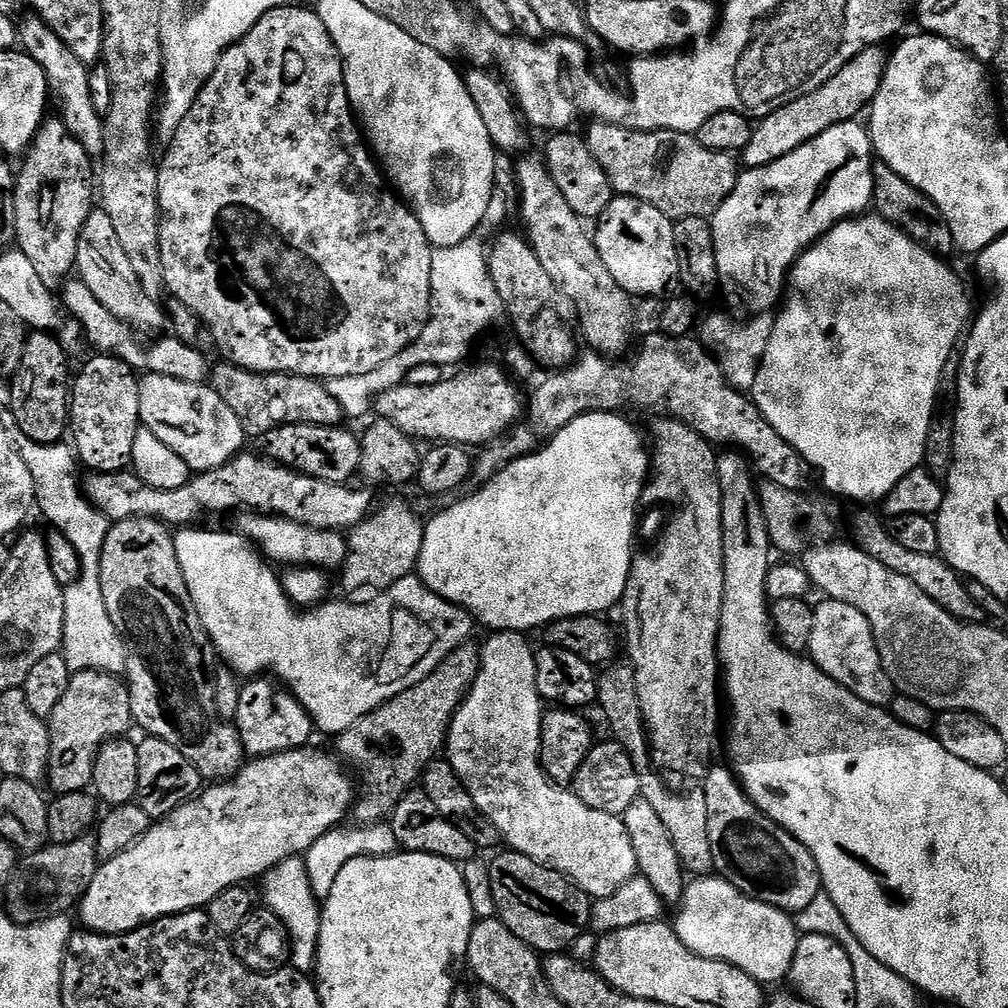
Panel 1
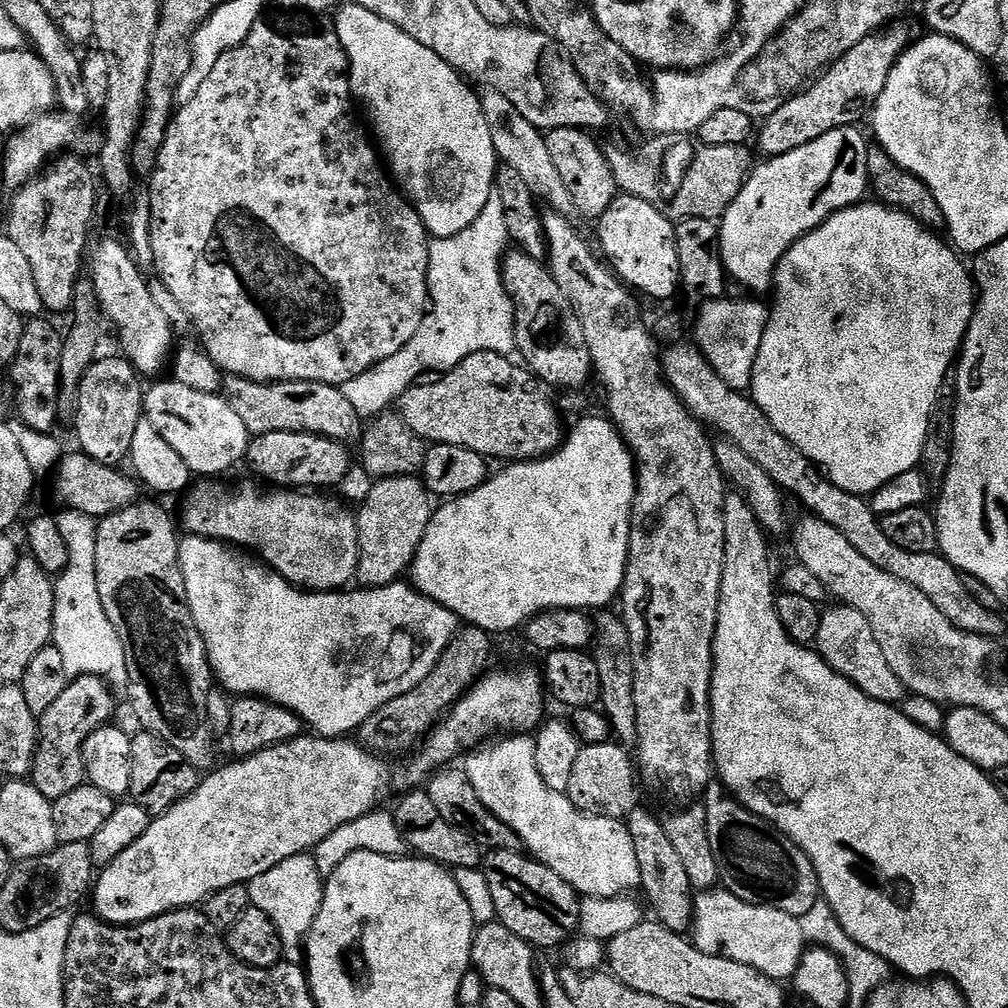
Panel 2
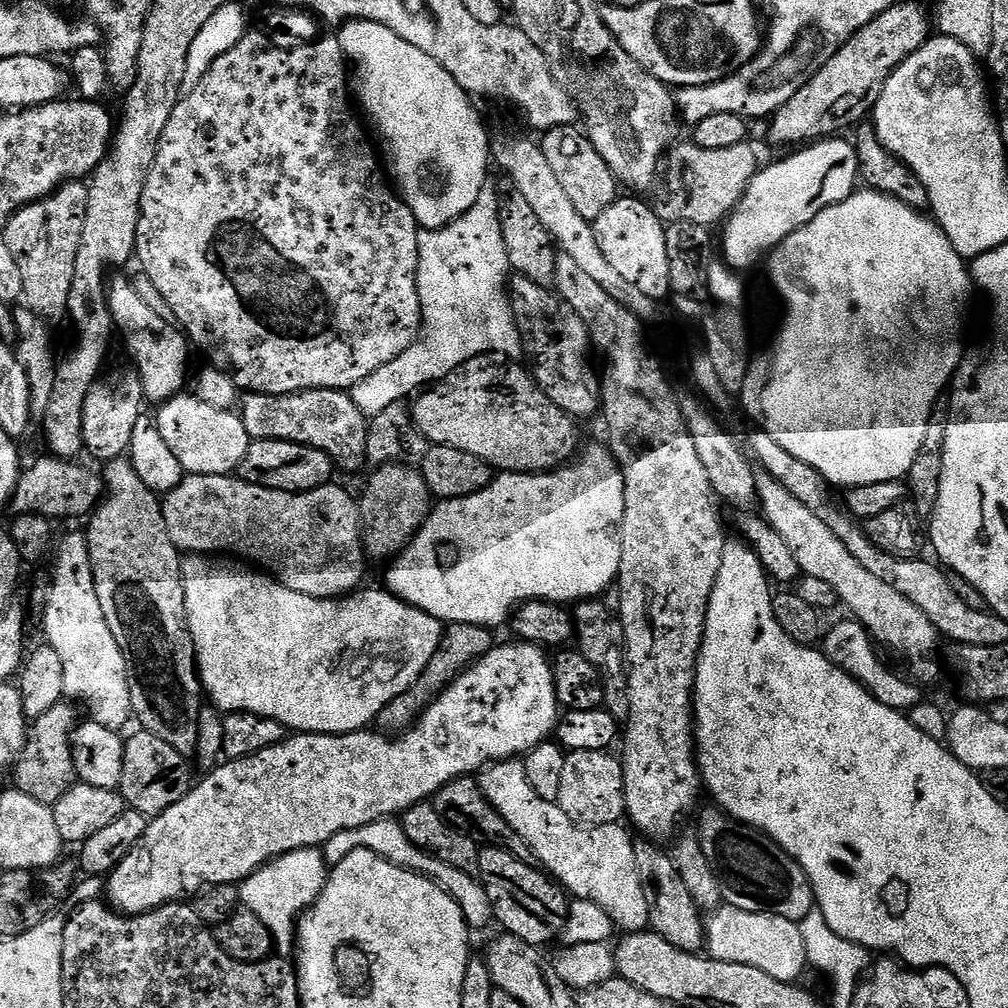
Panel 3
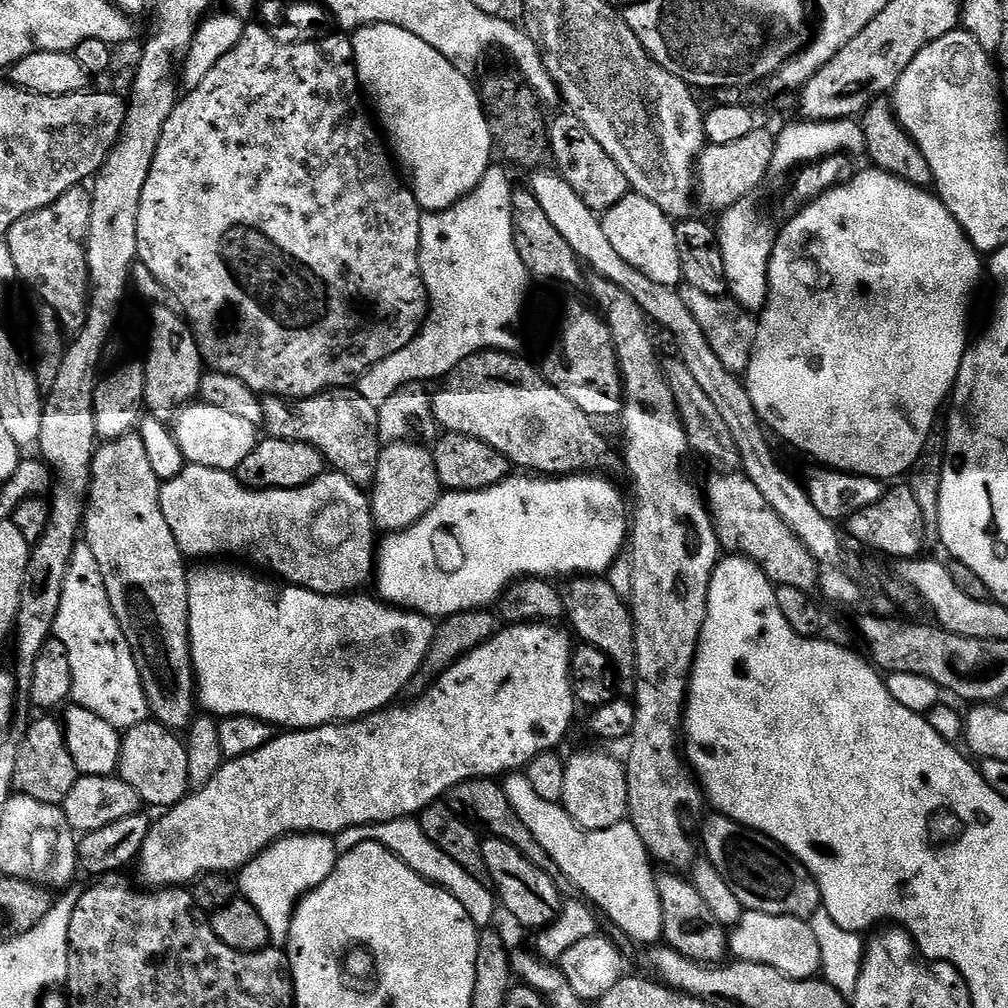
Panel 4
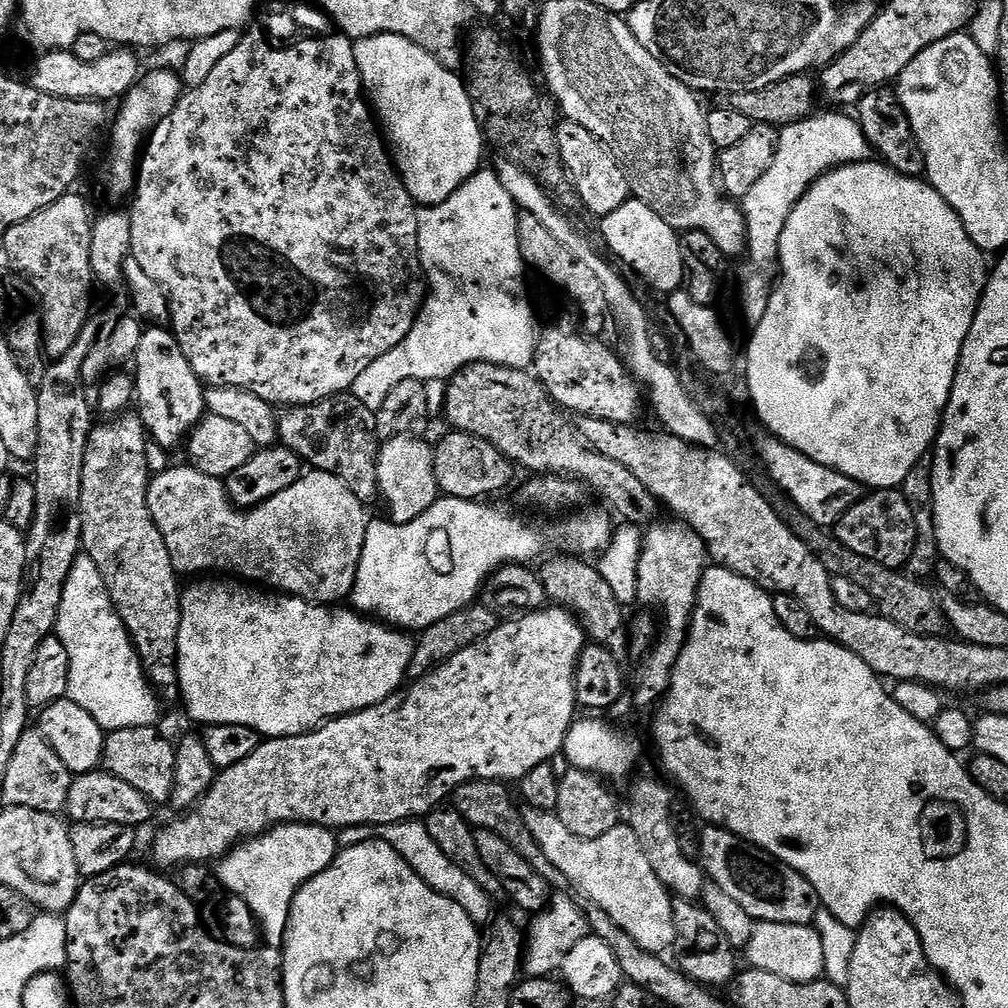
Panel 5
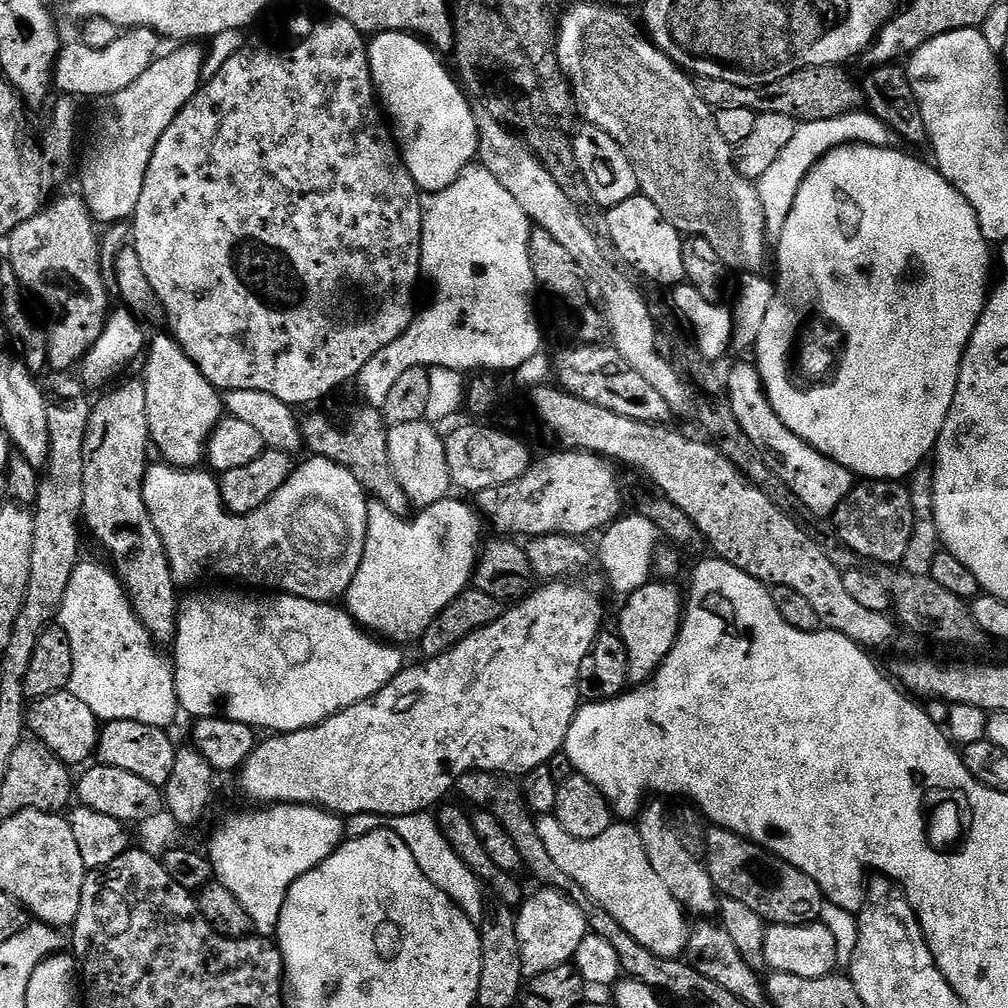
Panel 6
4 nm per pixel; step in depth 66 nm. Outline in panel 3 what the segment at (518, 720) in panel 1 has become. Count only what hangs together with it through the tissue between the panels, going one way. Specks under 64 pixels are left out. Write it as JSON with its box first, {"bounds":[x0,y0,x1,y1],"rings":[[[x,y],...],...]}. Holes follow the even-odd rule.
{"bounds":[482,758,654,933],"rings":[[[516,758],[491,765],[483,773],[482,787],[484,796],[498,810],[498,814],[506,818],[509,826],[523,838],[530,852],[541,860],[539,863],[573,897],[598,902],[598,906],[606,909],[619,927],[621,924],[625,928],[625,933],[642,932],[649,927],[654,904],[646,887],[642,860],[636,857],[632,836],[624,826],[581,826],[560,809],[559,803],[541,800],[536,795],[523,763]]]}

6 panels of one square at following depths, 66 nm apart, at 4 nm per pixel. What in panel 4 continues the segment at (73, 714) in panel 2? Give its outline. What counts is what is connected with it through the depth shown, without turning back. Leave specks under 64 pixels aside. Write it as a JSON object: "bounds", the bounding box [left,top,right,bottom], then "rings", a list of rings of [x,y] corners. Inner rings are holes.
{"bounds":[12,714,77,806],"rings":[[[44,714],[41,720],[31,721],[28,724],[28,733],[20,743],[16,753],[14,778],[12,779],[15,791],[21,796],[30,796],[38,802],[46,802],[57,806],[63,805],[66,794],[74,790],[77,778],[76,763],[68,749],[64,737],[64,725],[55,715]]]}

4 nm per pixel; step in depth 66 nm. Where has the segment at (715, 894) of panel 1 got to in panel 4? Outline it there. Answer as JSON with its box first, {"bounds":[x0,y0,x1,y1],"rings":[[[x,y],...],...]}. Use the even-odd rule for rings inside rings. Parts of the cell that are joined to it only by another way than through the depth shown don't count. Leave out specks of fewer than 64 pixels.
{"bounds":[730,911,821,980],"rings":[[[745,911],[740,923],[730,932],[730,952],[737,961],[749,960],[755,964],[765,964],[795,980],[811,980],[821,971],[820,947],[816,941],[813,925],[799,916],[775,916],[765,912]]]}

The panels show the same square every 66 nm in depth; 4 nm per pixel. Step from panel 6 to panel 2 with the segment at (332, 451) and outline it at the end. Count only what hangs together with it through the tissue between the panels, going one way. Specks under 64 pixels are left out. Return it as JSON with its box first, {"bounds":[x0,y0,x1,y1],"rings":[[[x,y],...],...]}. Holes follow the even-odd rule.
{"bounds":[222,376,365,446],"rings":[[[228,376],[222,384],[222,395],[230,409],[242,418],[251,437],[275,432],[305,432],[325,436],[345,446],[352,446],[363,436],[365,421],[350,406],[340,386],[305,380],[287,380],[263,384],[246,378]]]}

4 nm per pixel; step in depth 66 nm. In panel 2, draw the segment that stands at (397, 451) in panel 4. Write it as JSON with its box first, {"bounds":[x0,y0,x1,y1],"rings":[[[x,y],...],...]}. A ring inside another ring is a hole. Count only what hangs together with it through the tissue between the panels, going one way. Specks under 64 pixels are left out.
{"bounds":[355,476,434,590],"rings":[[[395,476],[376,480],[373,485],[360,512],[355,513],[360,551],[355,583],[364,590],[397,583],[403,577],[400,575],[411,569],[434,511],[433,497],[424,487],[423,479],[416,476]]]}

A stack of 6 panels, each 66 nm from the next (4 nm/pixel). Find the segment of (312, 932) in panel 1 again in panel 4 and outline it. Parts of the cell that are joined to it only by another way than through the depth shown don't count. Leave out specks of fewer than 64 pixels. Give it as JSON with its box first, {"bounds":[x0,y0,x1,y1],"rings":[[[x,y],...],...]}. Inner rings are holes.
{"bounds":[238,832,338,946],"rings":[[[305,832],[283,836],[255,856],[238,873],[238,892],[262,914],[262,920],[268,927],[268,938],[273,945],[284,946],[289,943],[288,935],[292,929],[292,915],[296,905],[307,892],[312,892],[334,870],[338,859],[335,839],[328,834]]]}

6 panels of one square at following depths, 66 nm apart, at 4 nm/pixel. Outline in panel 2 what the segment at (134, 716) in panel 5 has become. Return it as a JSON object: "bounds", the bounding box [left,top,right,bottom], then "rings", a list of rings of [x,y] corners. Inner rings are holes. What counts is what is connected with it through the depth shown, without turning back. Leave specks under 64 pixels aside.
{"bounds":[52,510,128,689],"rings":[[[64,510],[61,513],[56,516],[56,521],[58,530],[62,530],[62,538],[66,541],[66,550],[70,550],[70,562],[66,570],[54,580],[56,597],[52,644],[62,654],[69,678],[97,676],[113,689],[123,689],[128,683],[126,650],[118,630],[114,630],[110,618],[106,618],[106,610],[98,594],[97,521],[77,512]]]}

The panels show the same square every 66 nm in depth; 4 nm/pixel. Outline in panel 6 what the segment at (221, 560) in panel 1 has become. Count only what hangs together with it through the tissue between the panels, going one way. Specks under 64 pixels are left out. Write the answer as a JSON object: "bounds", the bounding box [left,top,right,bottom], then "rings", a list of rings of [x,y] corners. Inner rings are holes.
{"bounds":[174,592,406,734],"rings":[[[200,592],[192,596],[188,601],[181,603],[178,608],[178,619],[176,622],[176,660],[174,656],[174,671],[176,673],[176,693],[180,699],[181,709],[189,712],[192,718],[203,718],[206,716],[221,716],[234,722],[251,724],[257,730],[269,728],[272,734],[283,734],[285,732],[297,732],[303,728],[312,728],[315,724],[321,724],[332,716],[338,715],[342,710],[378,694],[388,685],[399,672],[406,667],[404,656],[399,652],[397,645],[385,642],[377,638],[373,633],[363,629],[356,623],[351,612],[332,602],[321,602],[319,600],[307,600],[297,596],[286,596],[283,594],[252,594],[247,596],[244,592]]]}

